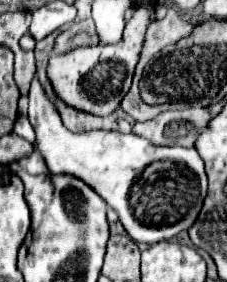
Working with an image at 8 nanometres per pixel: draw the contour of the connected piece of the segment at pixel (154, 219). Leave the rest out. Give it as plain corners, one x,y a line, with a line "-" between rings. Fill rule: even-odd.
37,75
31,81
29,89
29,121
37,133
35,147
45,157
49,171
53,173
71,173
91,185
97,195
101,195
109,207
113,207
119,215
129,237
137,243
153,245
157,241
167,241
183,229
189,229
203,205
207,193
207,175
203,159
195,149
185,149
179,145
159,147
149,143
139,135
123,135
119,131
89,131
89,133
71,133
59,117
59,111
45,95
-
155,161
171,161
175,165
185,165
189,171
189,179
181,185
173,177
173,187
169,187
163,179
163,187
137,187
143,171
-
139,189
139,191
137,191

